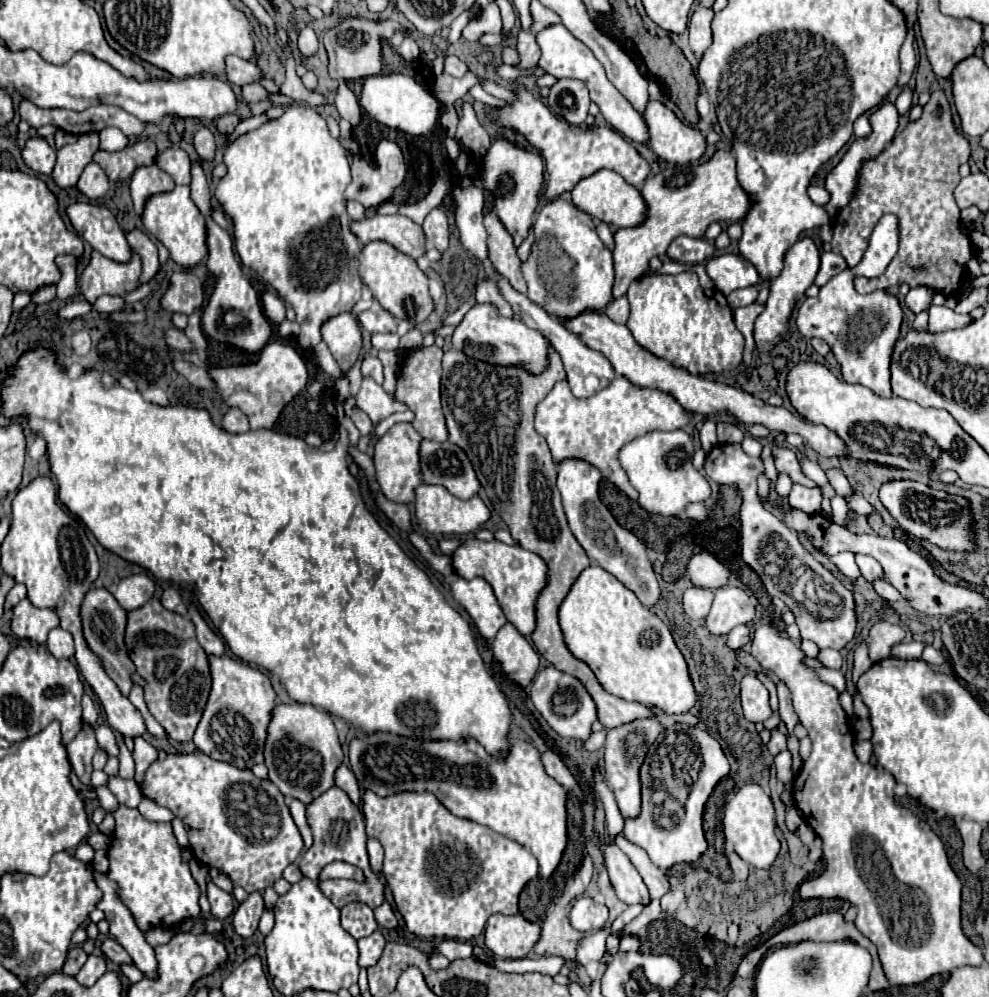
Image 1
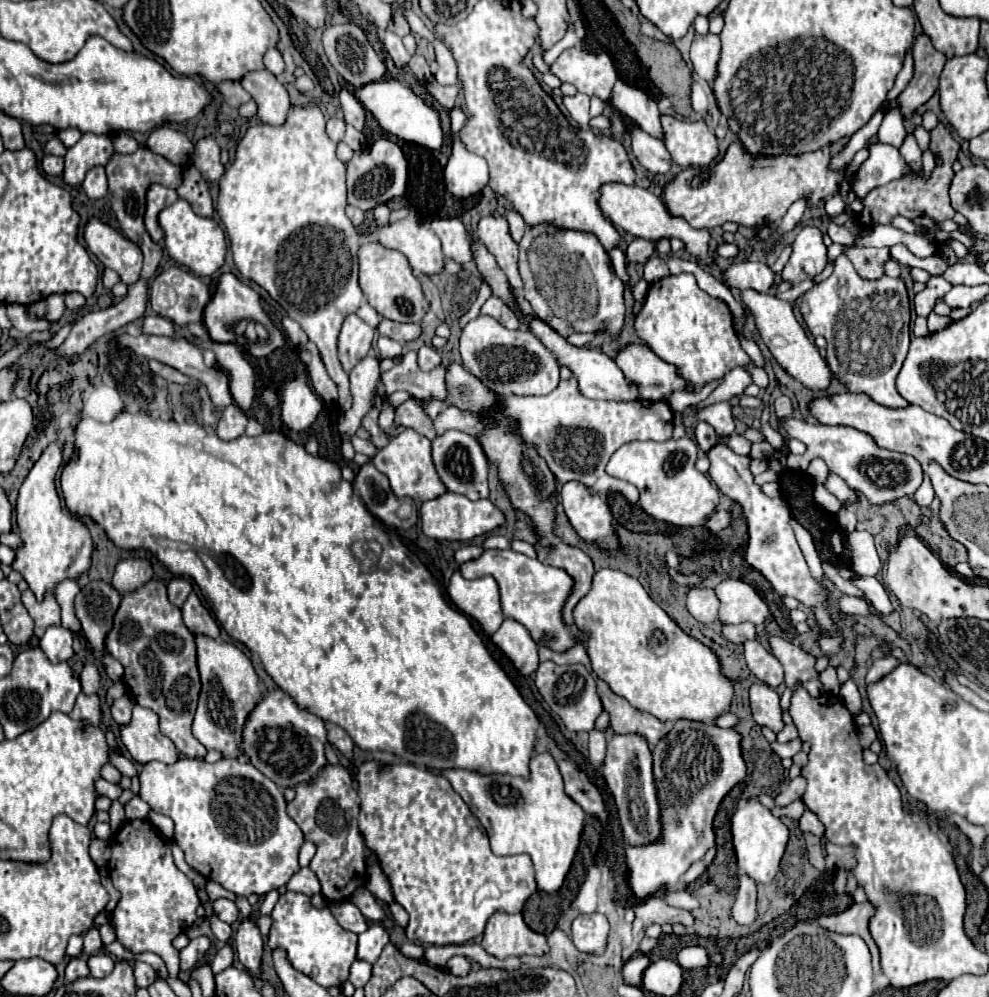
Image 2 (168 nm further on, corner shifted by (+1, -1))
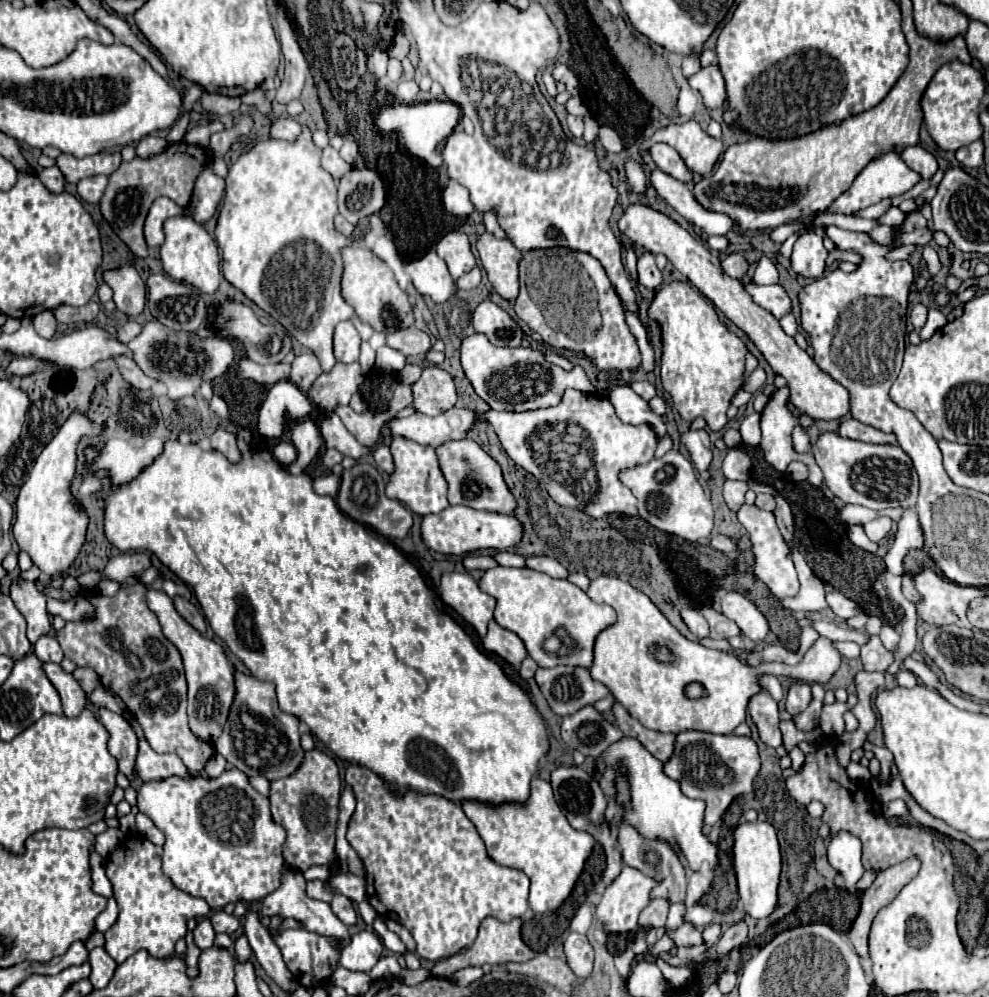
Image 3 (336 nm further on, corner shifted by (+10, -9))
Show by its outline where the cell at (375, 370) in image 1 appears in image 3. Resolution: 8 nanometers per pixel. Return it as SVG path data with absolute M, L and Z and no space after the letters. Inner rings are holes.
M428 365L422 371L422 377L416 383L412 383L412 397L416 411L436 417L454 407L456 387L452 377L444 369Z

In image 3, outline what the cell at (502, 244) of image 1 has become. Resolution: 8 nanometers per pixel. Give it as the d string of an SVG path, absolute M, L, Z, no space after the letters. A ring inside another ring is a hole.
M488 231L478 237L476 249L494 291L504 299L514 301L518 297L518 259L522 253L510 239L496 239Z

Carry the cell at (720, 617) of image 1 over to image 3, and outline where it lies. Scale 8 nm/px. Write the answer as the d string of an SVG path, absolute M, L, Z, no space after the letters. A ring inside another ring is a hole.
M736 591L726 593L722 597L720 609L722 609L722 613L728 619L732 619L740 627L740 631L748 639L762 641L768 635L768 621L766 621L766 617L744 595L740 595Z

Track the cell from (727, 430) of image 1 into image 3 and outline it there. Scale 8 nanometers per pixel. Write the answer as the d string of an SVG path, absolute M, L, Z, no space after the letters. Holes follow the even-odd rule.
M728 449L726 457L724 457L724 465L722 465L724 477L726 479L742 479L748 481L750 475L750 457L746 451L742 449Z

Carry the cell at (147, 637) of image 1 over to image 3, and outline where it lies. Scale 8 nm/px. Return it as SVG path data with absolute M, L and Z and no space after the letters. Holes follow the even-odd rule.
M136 583L134 587L122 587L114 597L90 595L90 601L96 607L96 619L66 623L62 631L58 631L58 641L68 659L72 659L78 667L90 667L100 675L100 681L106 689L116 693L128 711L138 719L144 729L146 741L156 753L176 753L190 773L200 773L204 763L214 755L214 749L208 743L202 743L190 735L186 723L186 677L182 667L182 657L178 649L164 637L158 617L150 611L146 603L146 585Z

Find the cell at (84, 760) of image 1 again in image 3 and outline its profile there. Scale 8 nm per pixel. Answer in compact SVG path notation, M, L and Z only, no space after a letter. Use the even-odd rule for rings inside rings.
M44 663L44 671L62 697L64 715L66 717L78 717L82 713L82 709L86 709L88 697L86 697L84 689L78 685L78 681L74 679L74 675L66 673L56 663Z

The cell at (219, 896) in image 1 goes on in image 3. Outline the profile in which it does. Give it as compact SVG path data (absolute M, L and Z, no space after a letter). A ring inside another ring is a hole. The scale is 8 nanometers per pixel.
M222 909L214 911L210 915L210 923L212 923L216 933L228 933L228 935L232 935L238 929L238 925L240 925L240 921L234 915L226 915Z

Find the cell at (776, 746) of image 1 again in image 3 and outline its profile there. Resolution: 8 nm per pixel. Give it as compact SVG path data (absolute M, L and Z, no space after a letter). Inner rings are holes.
M782 721L780 731L782 731L782 745L784 745L786 751L792 751L804 737L802 731L798 731L792 721Z

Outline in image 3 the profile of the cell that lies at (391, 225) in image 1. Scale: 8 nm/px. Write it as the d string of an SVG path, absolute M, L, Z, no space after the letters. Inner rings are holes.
M434 249L414 259L414 271L406 271L414 283L414 287L432 297L434 303L444 303L454 293L454 279L450 277L444 259L436 255Z

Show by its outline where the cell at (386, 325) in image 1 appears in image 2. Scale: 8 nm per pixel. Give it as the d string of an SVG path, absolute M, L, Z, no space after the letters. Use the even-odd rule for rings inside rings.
M383 319L377 329L379 329L381 335L385 335L389 339L395 339L399 343L415 341L421 335L421 325L419 323L395 323L395 321Z

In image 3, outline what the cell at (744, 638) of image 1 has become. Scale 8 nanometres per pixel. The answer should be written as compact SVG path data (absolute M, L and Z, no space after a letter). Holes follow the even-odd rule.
M702 605L700 611L708 619L708 623L710 623L710 637L712 639L730 639L730 637L740 635L738 625L734 621L726 619L722 613L712 609L710 605Z

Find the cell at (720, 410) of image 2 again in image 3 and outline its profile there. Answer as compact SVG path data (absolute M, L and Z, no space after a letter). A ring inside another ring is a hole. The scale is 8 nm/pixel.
M672 281L662 287L652 305L648 307L648 319L656 321L662 331L662 355L660 355L660 379L666 393L670 393L674 407L684 421L704 417L708 429L718 433L726 425L726 411L734 393L742 385L746 345L720 321L716 309L708 305L704 295L688 281Z

